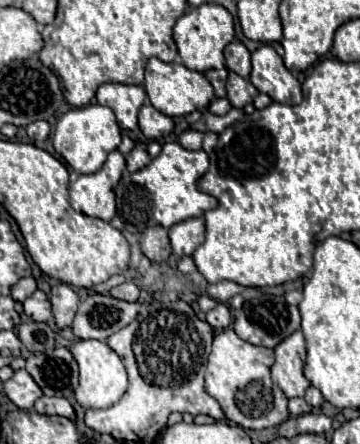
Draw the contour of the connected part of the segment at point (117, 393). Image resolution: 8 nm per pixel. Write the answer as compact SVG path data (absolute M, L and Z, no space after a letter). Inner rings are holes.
M86 339L86 341L74 341L70 345L70 353L74 355L78 369L80 369L80 385L76 389L76 399L82 407L92 407L92 409L104 409L114 405L126 391L128 379L126 379L126 369L122 365L122 359L110 349L108 343L96 341L96 339Z

